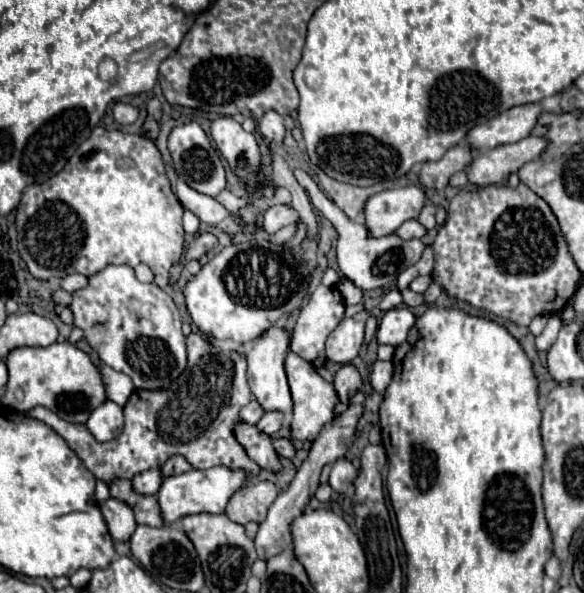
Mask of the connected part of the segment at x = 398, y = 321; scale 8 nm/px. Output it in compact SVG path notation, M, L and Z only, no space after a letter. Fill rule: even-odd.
M407 307L389 309L383 315L375 337L377 337L379 345L387 343L387 345L397 347L397 343L403 343L405 335L409 335L409 327L413 327L413 323L415 323L415 315L411 313L411 309L407 309Z

